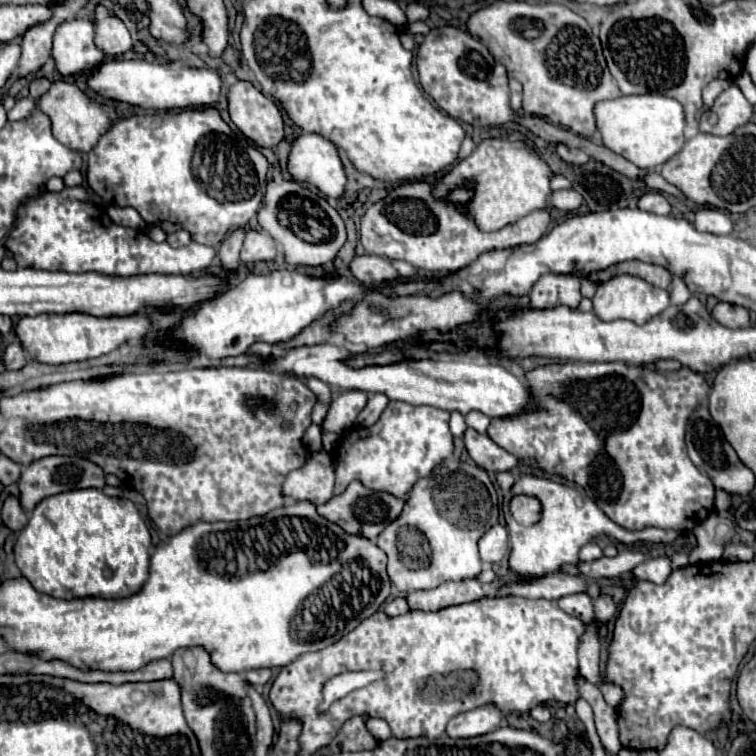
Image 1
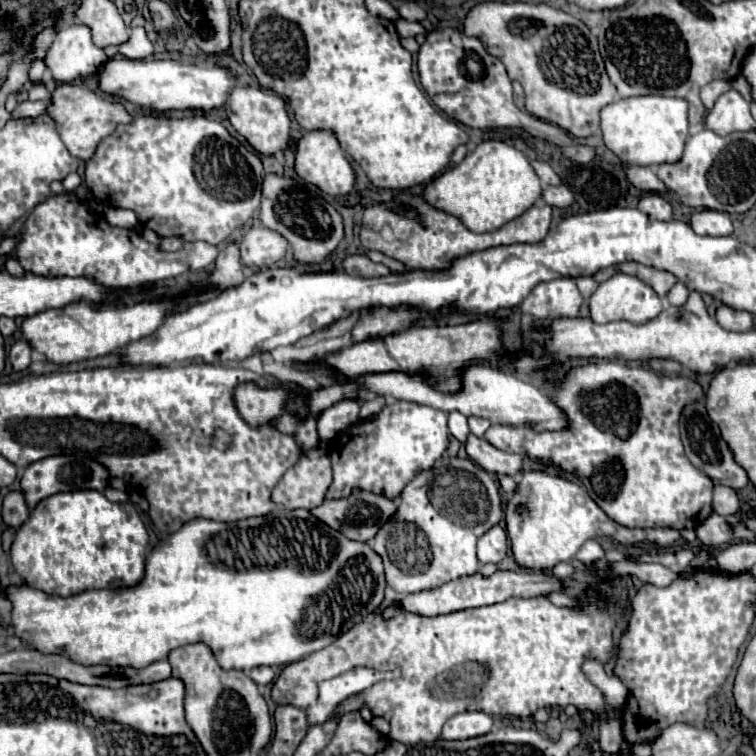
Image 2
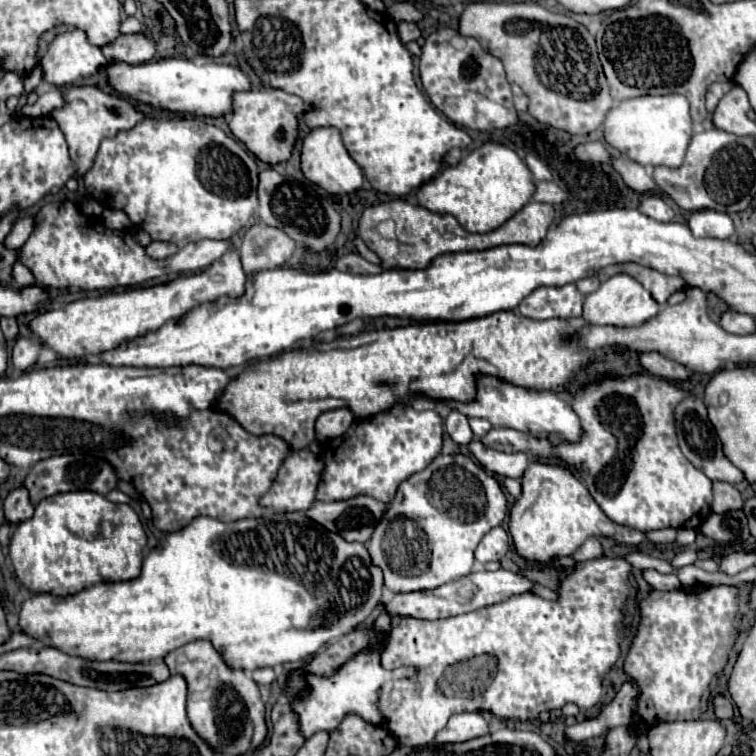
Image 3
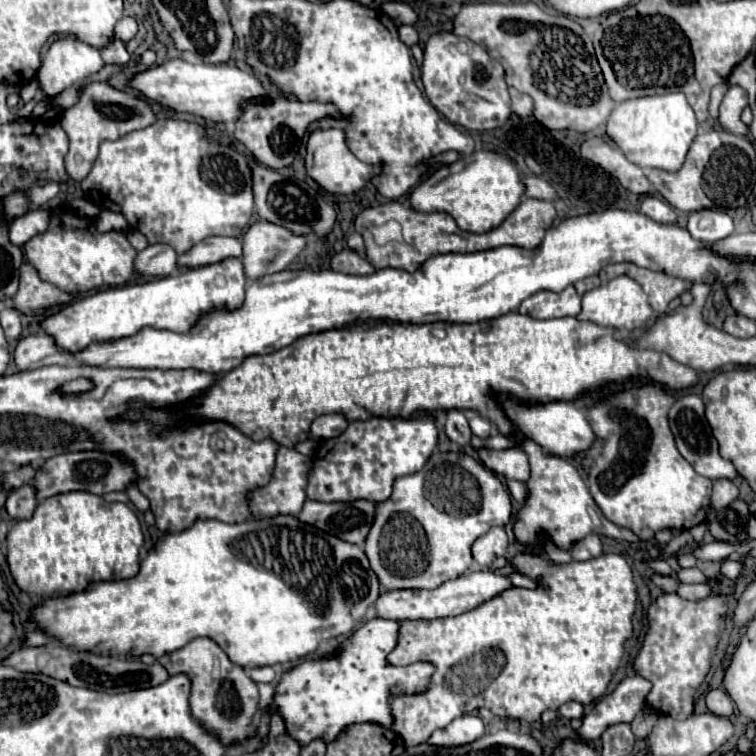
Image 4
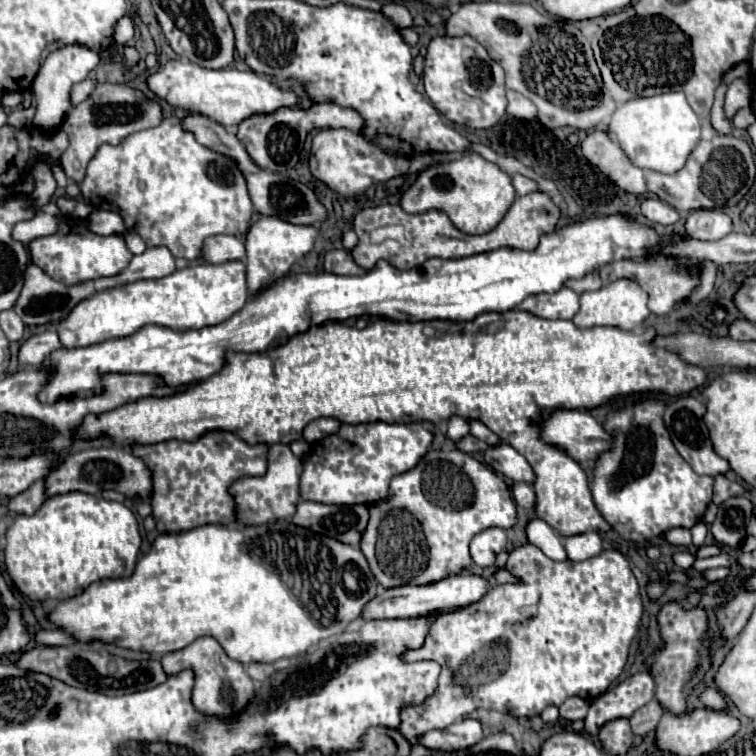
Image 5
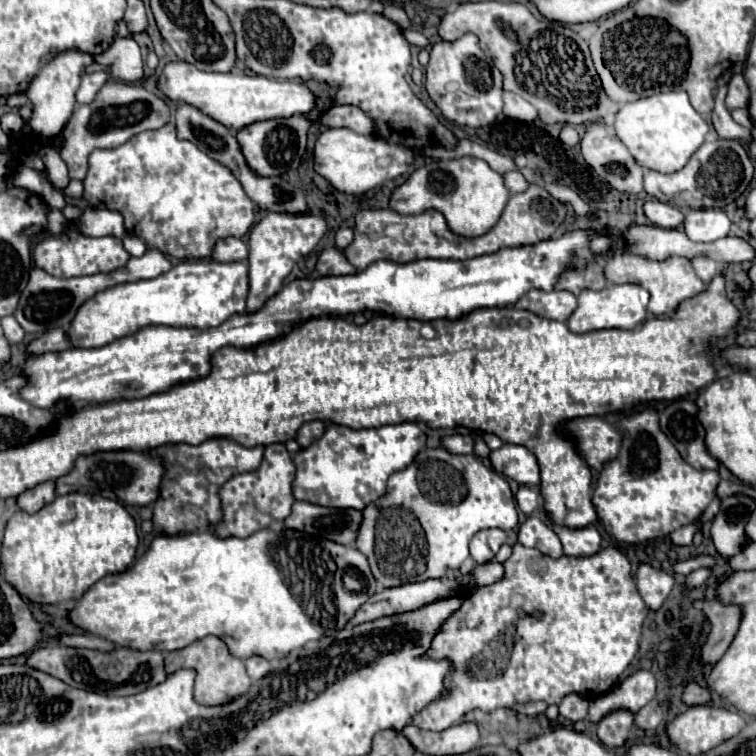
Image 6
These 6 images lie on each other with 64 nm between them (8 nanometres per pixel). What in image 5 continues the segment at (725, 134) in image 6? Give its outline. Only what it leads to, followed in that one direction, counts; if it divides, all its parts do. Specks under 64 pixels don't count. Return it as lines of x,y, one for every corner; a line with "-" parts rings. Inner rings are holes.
720,84
716,90
716,100
712,106
712,126
716,128
718,134
732,134
734,132
734,124
730,122
730,118
724,114
724,92
726,92
726,84

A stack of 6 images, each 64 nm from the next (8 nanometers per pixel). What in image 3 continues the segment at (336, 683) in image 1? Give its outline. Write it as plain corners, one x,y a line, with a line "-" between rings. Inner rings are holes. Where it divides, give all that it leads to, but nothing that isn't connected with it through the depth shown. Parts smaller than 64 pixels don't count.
378,638
370,642
364,650
354,654
346,664
342,664
328,678
322,678
312,672
302,674
306,680
306,690
298,692
290,700
290,708
294,714
298,714
298,724
300,724
300,732
304,738
312,736
318,730
334,732
340,726
340,722
346,718
346,714
356,714
362,720
372,722
372,724
386,724
386,718
378,706
378,694
380,694
382,682
392,680
392,678
410,678
412,674
416,674
416,668
408,666
408,668
398,668
398,670
384,670
380,664
382,650
384,650
384,644

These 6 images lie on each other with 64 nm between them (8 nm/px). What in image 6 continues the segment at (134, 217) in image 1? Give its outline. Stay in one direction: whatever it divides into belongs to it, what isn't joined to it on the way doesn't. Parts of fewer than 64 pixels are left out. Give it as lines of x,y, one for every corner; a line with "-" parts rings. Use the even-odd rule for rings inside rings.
84,208
82,216
76,220
76,224
78,224
78,230
90,238
100,238
100,236
124,238
126,236
122,216
112,210

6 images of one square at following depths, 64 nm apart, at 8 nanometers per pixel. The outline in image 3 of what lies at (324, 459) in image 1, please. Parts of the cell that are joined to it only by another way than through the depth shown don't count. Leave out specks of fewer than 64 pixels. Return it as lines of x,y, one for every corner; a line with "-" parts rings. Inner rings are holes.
292,450
284,458
272,488
260,498
260,506
272,508
276,514
308,510
314,502
322,460
308,450

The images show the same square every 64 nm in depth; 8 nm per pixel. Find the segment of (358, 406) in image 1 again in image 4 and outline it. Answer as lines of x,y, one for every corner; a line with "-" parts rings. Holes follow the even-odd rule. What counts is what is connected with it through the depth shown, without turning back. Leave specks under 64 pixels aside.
326,414
326,416
318,416
312,426
310,426
310,438
312,440
326,440
326,438
334,438
336,434
340,434
340,430
344,430
344,426
348,426
346,418
340,414

